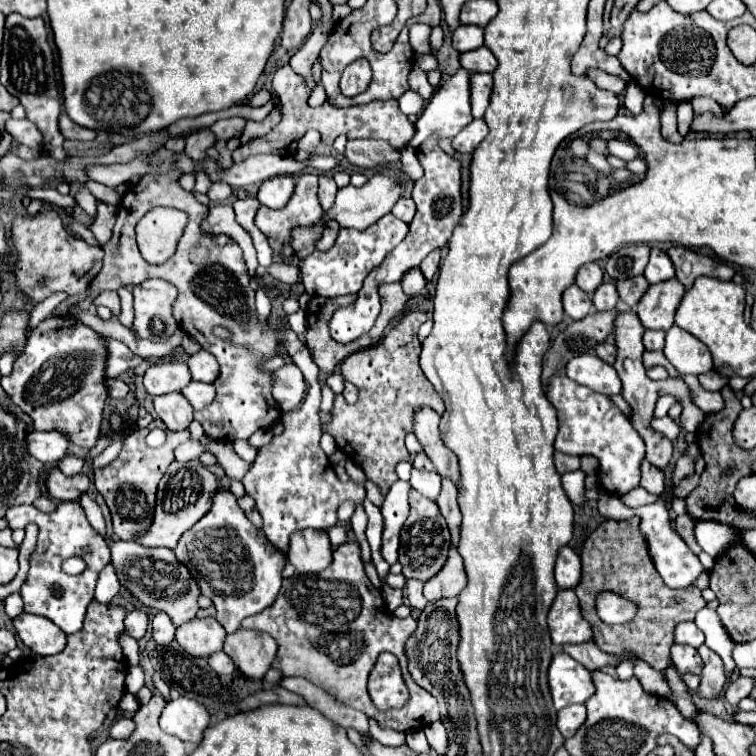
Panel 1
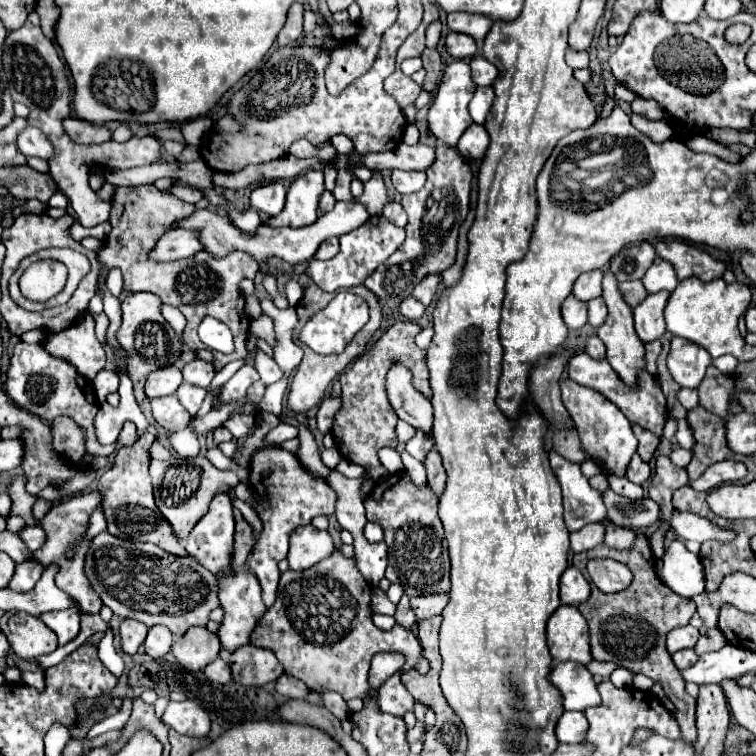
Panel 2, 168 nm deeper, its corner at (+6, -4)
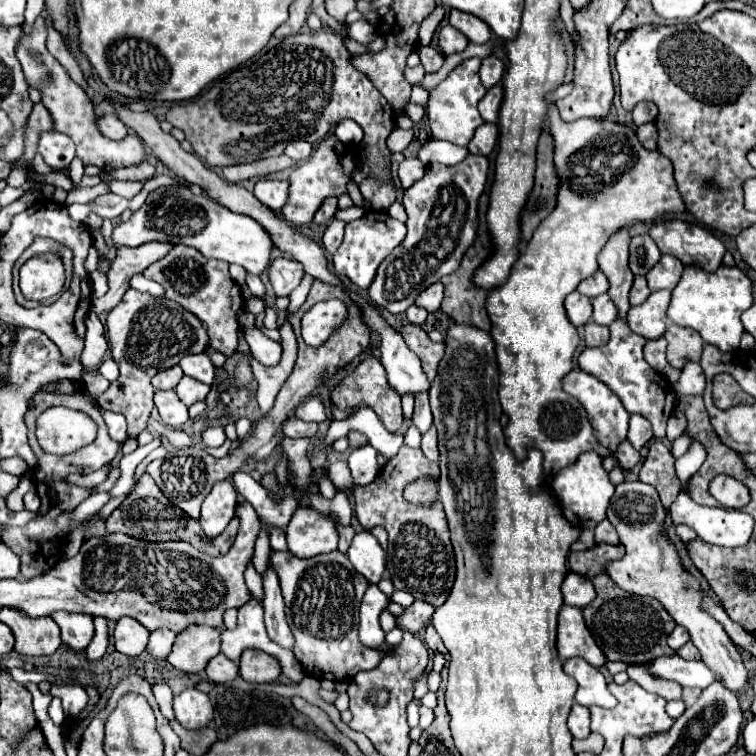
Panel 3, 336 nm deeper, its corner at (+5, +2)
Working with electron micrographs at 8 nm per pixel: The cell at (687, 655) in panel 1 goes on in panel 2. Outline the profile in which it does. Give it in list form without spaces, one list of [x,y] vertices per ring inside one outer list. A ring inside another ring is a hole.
[[[682,649],[682,651],[672,653],[672,661],[674,661],[674,665],[676,665],[680,671],[684,671],[686,667],[690,667],[696,659],[698,659],[698,655],[694,653],[694,649]]]

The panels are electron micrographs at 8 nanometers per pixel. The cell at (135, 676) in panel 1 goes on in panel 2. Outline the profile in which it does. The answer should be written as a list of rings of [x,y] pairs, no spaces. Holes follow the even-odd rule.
[[[124,697],[122,709],[114,716],[106,717],[104,720],[96,723],[87,734],[87,738],[93,739],[107,731],[122,728],[131,715],[132,702],[133,700],[131,698]]]

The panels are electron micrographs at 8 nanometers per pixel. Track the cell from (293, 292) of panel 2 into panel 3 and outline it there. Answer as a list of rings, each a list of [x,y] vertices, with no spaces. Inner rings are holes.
[[[275,257],[267,269],[269,273],[269,281],[273,285],[275,295],[289,295],[303,279],[305,271],[303,265],[299,265],[299,261],[295,259],[287,259],[287,257]]]

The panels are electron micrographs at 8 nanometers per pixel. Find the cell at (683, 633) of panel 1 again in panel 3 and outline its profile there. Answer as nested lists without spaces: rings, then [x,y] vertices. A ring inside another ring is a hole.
[[[677,625],[677,627],[671,631],[671,635],[667,637],[667,645],[669,645],[673,651],[677,651],[679,647],[683,647],[687,641],[689,641],[689,633],[687,633],[687,629],[683,629],[681,625]]]

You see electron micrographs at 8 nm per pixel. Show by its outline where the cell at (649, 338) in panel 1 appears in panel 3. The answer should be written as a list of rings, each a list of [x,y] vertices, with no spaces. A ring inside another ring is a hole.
[[[661,337],[661,339],[655,339],[655,341],[647,341],[647,345],[643,347],[645,361],[647,361],[655,371],[663,371],[665,365],[667,365],[665,347],[667,347],[667,341],[665,341],[663,337]]]

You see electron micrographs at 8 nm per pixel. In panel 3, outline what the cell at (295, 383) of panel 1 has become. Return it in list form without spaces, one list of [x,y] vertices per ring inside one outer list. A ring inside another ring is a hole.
[[[257,327],[245,329],[245,341],[249,343],[251,355],[263,365],[277,365],[281,359],[281,343],[265,337]]]

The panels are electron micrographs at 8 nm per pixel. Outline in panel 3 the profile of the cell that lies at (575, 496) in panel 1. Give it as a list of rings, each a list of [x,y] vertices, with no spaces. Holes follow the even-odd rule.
[[[583,453],[577,459],[577,463],[559,471],[559,475],[553,481],[553,491],[559,499],[561,511],[567,521],[571,521],[573,525],[597,525],[605,519],[605,511],[609,499],[615,493],[615,485],[609,479],[609,471],[603,469],[601,457],[597,453]]]

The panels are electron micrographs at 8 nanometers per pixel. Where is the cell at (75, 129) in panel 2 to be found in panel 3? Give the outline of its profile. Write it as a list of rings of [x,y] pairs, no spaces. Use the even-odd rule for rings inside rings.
[[[105,115],[97,119],[97,125],[101,129],[101,133],[109,139],[123,139],[127,137],[127,127],[119,121],[117,115]]]

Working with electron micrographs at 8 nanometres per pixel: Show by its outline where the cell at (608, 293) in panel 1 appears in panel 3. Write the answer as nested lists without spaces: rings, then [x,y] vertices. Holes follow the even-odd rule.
[[[607,293],[593,299],[593,317],[591,319],[599,325],[611,325],[617,319],[617,307]]]

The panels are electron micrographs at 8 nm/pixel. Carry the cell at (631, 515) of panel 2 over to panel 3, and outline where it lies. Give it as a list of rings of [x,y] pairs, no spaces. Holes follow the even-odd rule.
[[[625,481],[617,485],[615,495],[607,507],[607,519],[619,533],[619,541],[625,547],[625,557],[607,565],[607,575],[625,591],[635,595],[647,595],[665,605],[669,615],[677,625],[683,625],[693,645],[699,649],[703,663],[719,675],[727,689],[741,693],[747,687],[747,669],[741,663],[739,651],[733,641],[727,637],[723,625],[715,621],[703,609],[703,589],[699,579],[687,571],[683,565],[675,545],[671,543],[665,531],[665,507],[659,501],[659,493],[655,487],[641,481]],[[627,489],[627,491],[625,491]]]

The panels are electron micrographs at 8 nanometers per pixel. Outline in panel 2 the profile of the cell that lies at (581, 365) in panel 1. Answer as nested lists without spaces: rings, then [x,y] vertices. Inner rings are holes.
[[[582,351],[582,353],[576,353],[568,361],[568,377],[578,385],[584,385],[584,387],[590,387],[590,389],[602,393],[606,399],[610,399],[630,419],[630,423],[638,423],[658,437],[662,435],[662,425],[666,421],[666,399],[662,395],[660,383],[648,371],[640,375],[640,387],[632,391],[620,381],[620,377],[614,373],[614,369],[606,361],[596,361],[596,359],[588,357],[586,351]]]

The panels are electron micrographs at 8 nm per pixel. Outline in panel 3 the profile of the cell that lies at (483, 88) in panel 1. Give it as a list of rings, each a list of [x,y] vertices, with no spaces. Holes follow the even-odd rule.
[[[495,85],[487,91],[487,95],[481,99],[479,103],[479,111],[481,111],[481,117],[487,121],[487,123],[497,123],[497,117],[499,117],[499,107],[503,103],[503,85]]]

